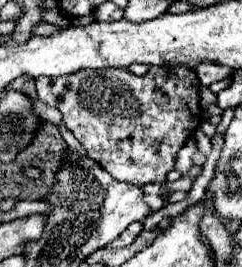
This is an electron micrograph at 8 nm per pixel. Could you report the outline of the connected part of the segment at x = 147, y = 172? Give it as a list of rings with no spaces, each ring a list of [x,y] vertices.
[[[153,66],[145,76],[135,76],[123,68],[79,70],[77,74],[67,74],[59,78],[39,76],[35,82],[39,98],[45,104],[55,106],[63,114],[65,126],[85,146],[89,156],[115,180],[131,182],[139,188],[151,182],[161,184],[167,180],[167,172],[173,170],[179,148],[201,124],[199,78],[195,70],[187,66],[173,66],[173,68]]]

